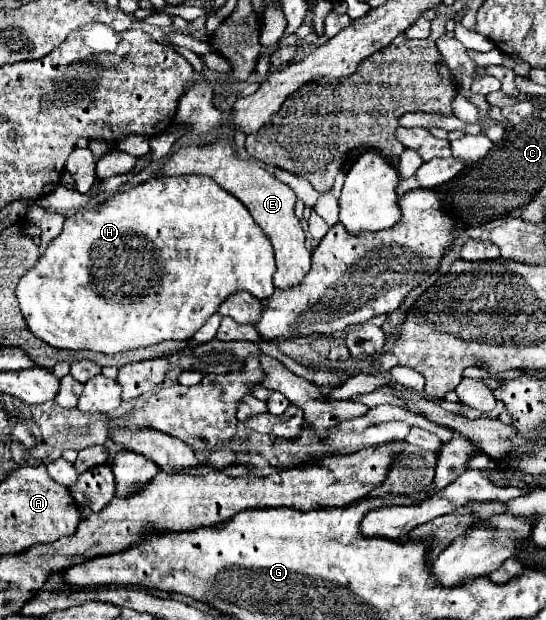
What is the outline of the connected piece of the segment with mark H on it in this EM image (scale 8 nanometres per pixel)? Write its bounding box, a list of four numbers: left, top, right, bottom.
[16,176,276,354]

